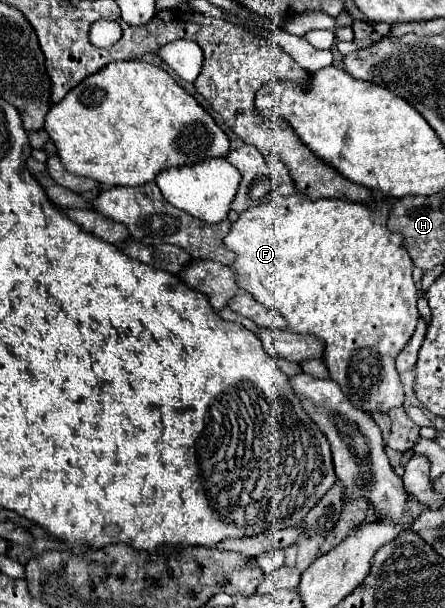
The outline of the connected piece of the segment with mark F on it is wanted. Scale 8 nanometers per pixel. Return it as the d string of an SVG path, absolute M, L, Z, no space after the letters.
M290 195L290 197L274 197L272 201L268 201L266 205L258 205L258 207L250 207L246 211L242 211L238 215L238 221L232 223L228 235L224 237L224 245L226 249L234 251L236 259L232 263L232 271L238 275L238 287L244 289L246 293L250 293L254 299L258 299L260 305L264 305L268 311L278 313L282 319L286 319L288 329L296 331L296 333L312 333L318 339L324 341L324 365L330 373L330 379L334 379L342 393L348 395L348 401L366 411L366 413L388 413L394 407L400 407L404 401L404 391L402 391L402 383L398 377L398 371L394 367L396 355L400 353L400 349L410 341L410 337L414 335L416 323L418 323L418 307L416 307L416 285L412 279L412 259L406 253L406 249L402 247L402 237L398 233L388 231L386 227L386 217L388 217L388 205L386 203L378 203L378 205L360 205L360 203L352 203L352 201L344 201L344 199L318 199L312 201L306 195Z

